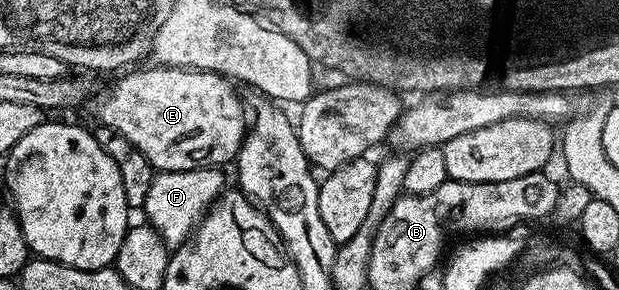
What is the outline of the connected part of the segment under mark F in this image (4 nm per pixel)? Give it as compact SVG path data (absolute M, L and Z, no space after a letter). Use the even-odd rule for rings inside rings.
M220 169L188 170L187 172L154 173L151 189L147 192L147 200L143 207L144 221L153 227L162 242L169 248L182 246L205 216L205 211L213 201L220 198L227 183Z

